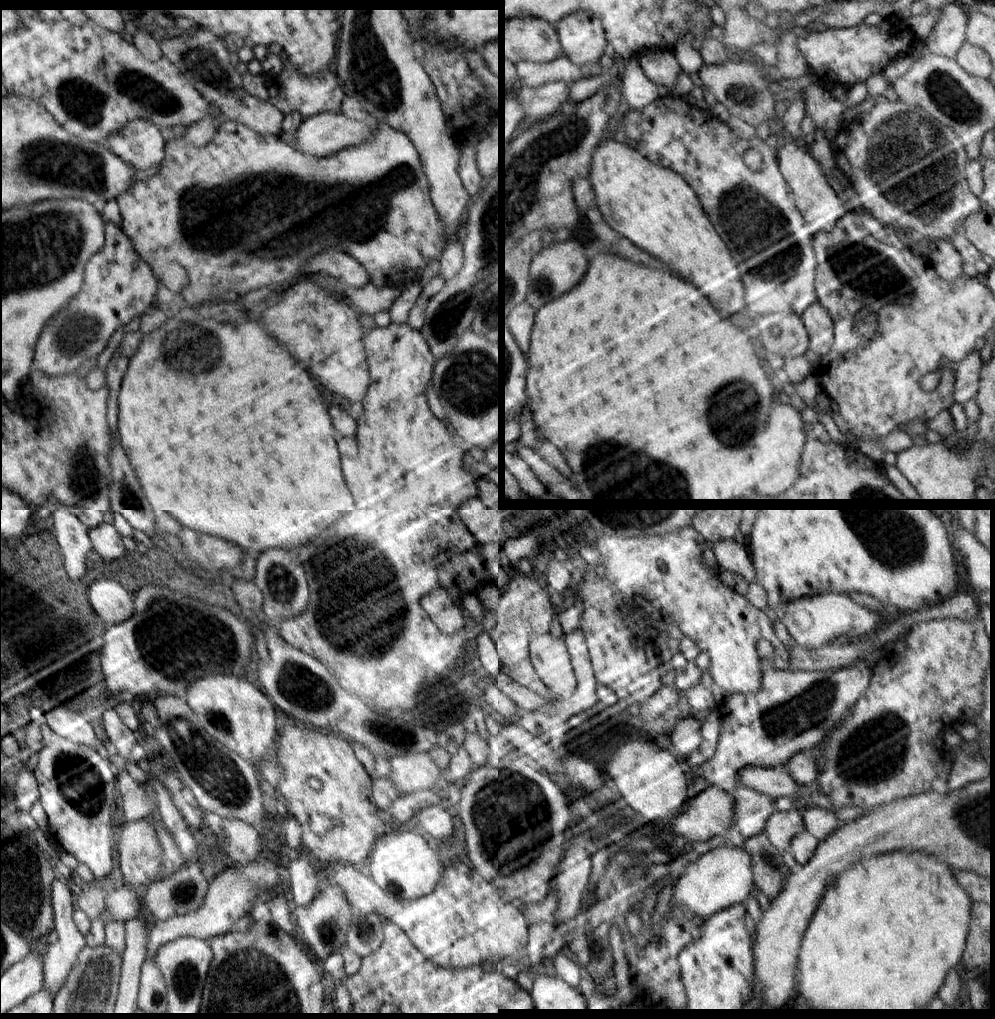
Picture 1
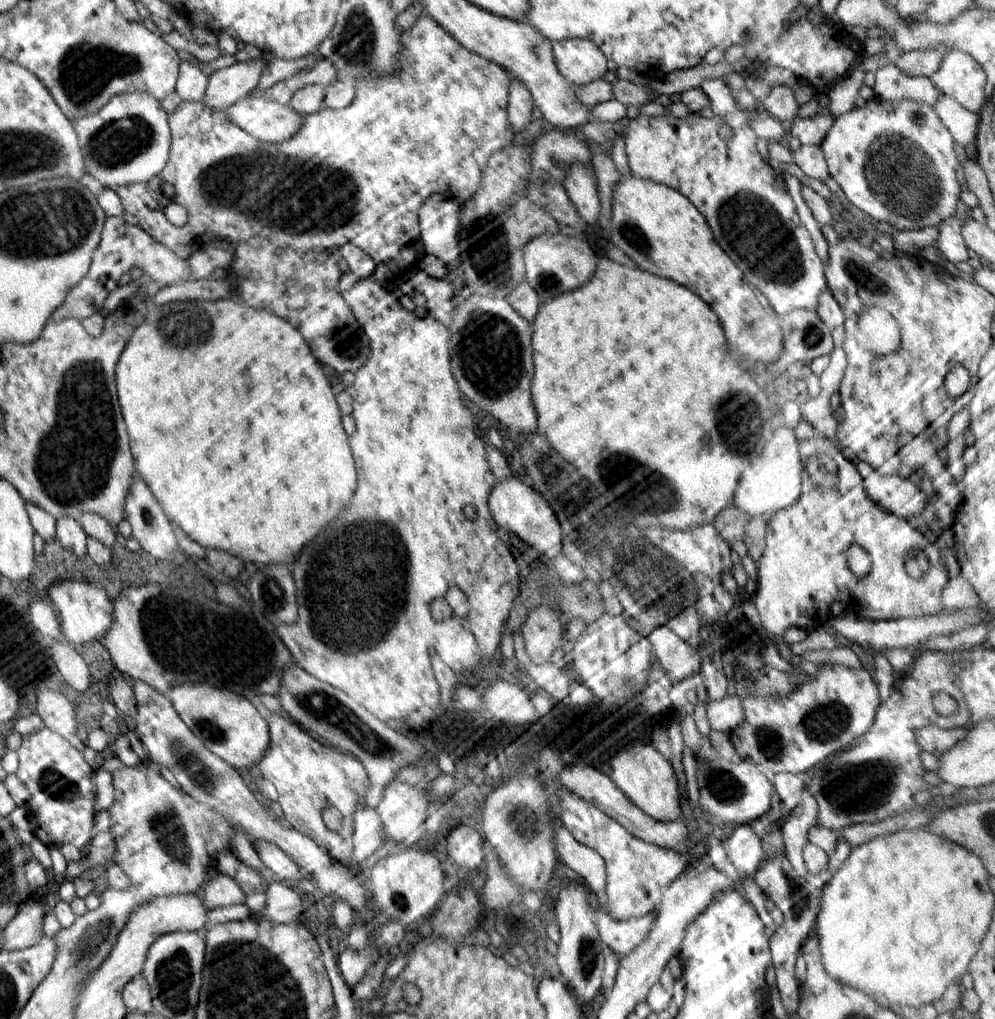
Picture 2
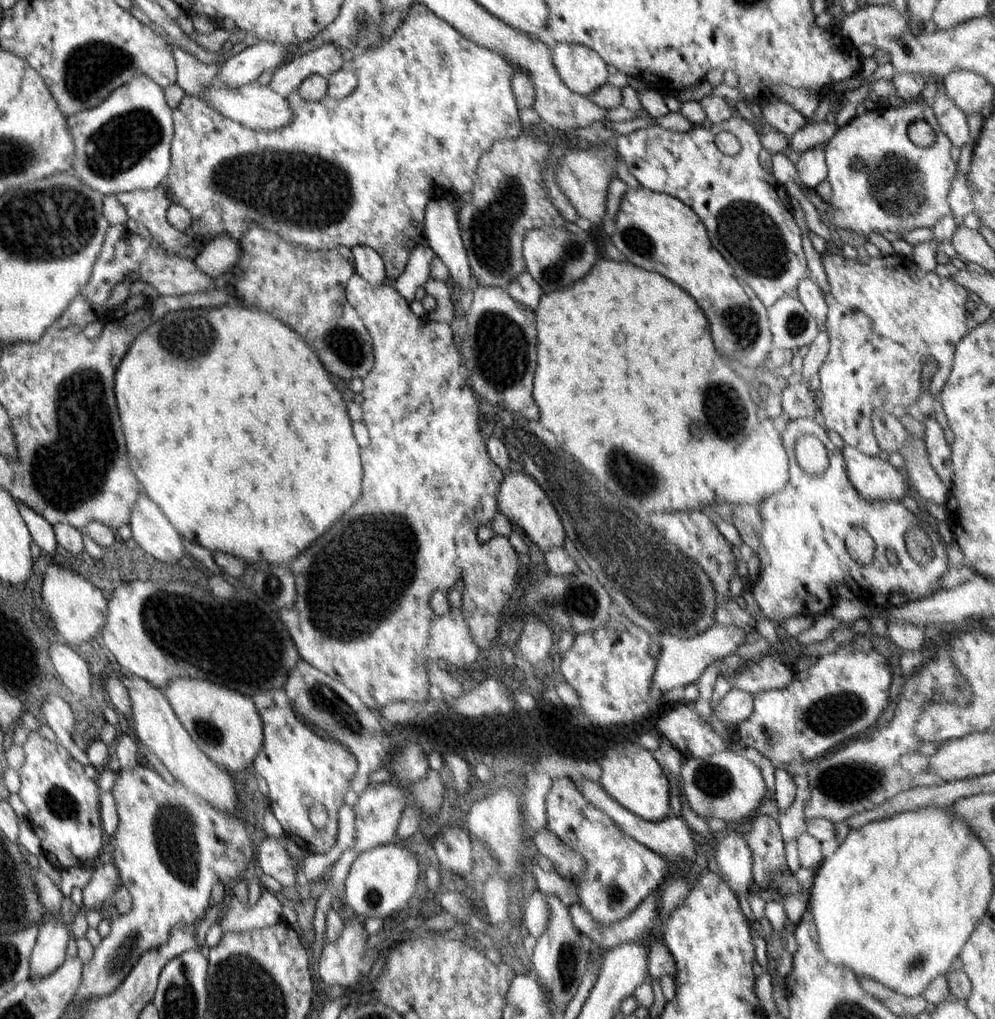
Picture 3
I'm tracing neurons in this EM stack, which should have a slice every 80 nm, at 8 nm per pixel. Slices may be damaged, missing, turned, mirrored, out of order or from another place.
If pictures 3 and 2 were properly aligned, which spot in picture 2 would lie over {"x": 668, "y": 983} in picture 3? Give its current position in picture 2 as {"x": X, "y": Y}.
{"x": 681, "y": 986}

